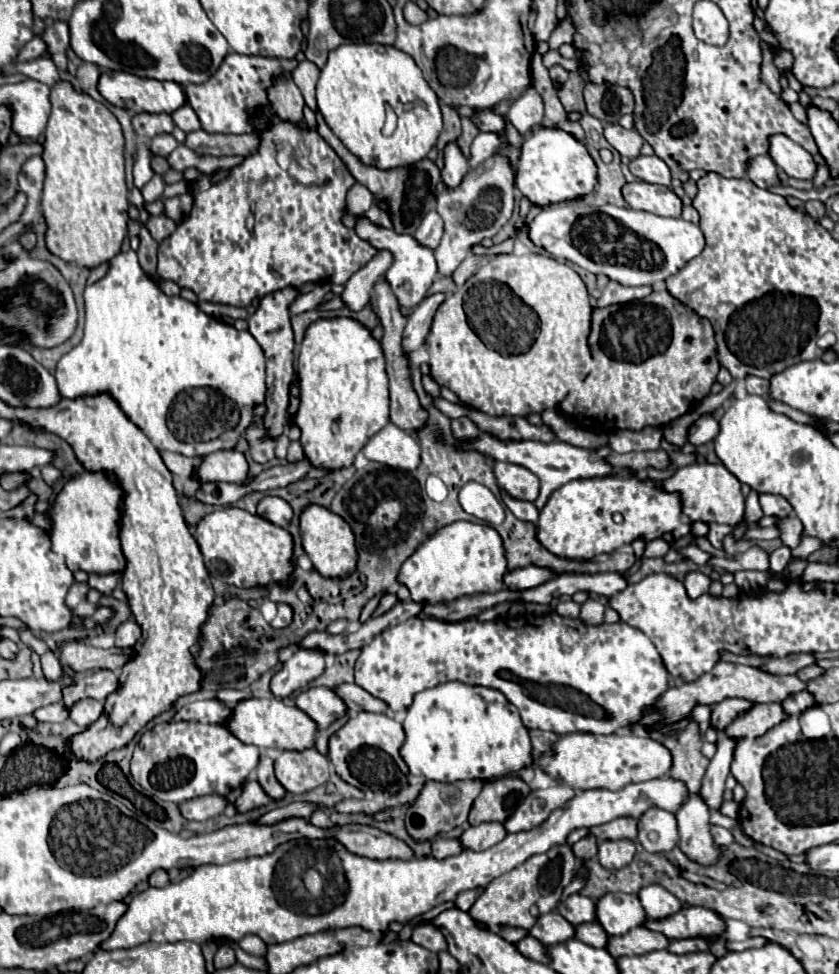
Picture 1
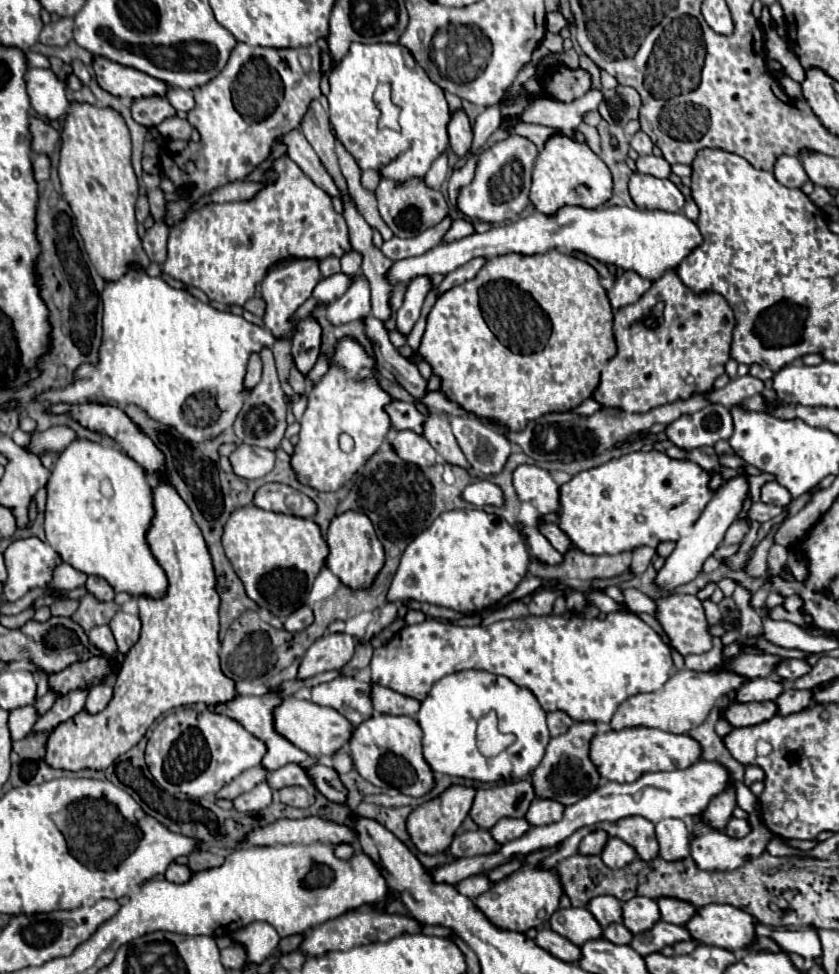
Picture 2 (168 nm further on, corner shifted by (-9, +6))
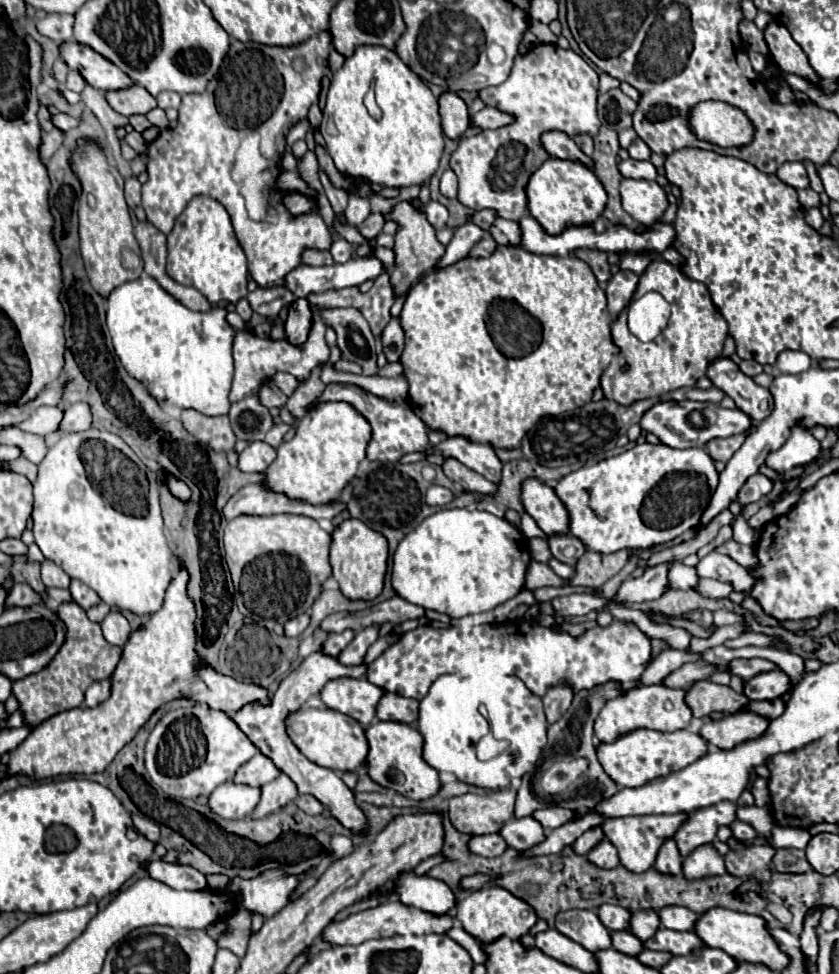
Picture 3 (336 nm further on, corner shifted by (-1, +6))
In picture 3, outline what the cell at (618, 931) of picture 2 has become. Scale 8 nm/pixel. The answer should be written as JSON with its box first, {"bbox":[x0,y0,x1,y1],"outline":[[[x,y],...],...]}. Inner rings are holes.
{"bbox":[610,930,642,956],"outline":[[[618,930],[618,932],[610,932],[612,936],[612,948],[618,952],[624,952],[628,956],[638,956],[642,952],[640,940],[628,932],[628,930]]]}

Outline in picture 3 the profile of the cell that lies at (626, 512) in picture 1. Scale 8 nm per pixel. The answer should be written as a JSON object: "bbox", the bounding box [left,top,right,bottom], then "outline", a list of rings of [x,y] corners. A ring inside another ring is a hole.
{"bbox":[554,442,718,554],"outline":[[[644,442],[636,444],[632,450],[626,450],[618,456],[606,458],[594,466],[580,468],[564,476],[554,490],[570,516],[568,532],[578,540],[582,540],[588,550],[598,554],[612,554],[624,548],[646,550],[650,546],[684,536],[700,520],[700,514],[704,512],[708,498],[712,498],[716,486],[718,486],[718,472],[714,468],[712,458],[704,450],[700,448],[672,450],[670,446],[664,444],[654,446]]]}

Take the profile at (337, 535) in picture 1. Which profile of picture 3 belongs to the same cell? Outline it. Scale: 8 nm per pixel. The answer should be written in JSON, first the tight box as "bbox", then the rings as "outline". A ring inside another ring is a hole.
{"bbox":[330,518,388,600],"outline":[[[356,518],[344,520],[332,532],[330,544],[330,566],[332,578],[338,582],[342,594],[350,600],[374,600],[384,586],[386,574],[386,560],[388,560],[388,542],[382,534],[370,530],[364,522]]]}

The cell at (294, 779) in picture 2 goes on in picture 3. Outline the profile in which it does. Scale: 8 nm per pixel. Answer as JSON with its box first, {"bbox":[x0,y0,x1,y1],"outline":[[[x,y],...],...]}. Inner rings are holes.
{"bbox":[252,774,298,818],"outline":[[[280,774],[276,780],[264,784],[260,790],[262,790],[262,798],[254,808],[252,818],[262,818],[266,814],[272,814],[298,796],[296,784],[286,774]]]}

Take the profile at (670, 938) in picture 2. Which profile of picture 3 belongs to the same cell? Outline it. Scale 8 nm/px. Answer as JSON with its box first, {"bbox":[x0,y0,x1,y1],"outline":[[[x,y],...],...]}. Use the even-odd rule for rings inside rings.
{"bbox":[644,926,704,956],"outline":[[[660,926],[660,928],[658,928],[658,932],[656,932],[650,940],[646,940],[646,942],[644,942],[644,948],[672,952],[674,956],[684,956],[684,954],[688,954],[688,952],[692,952],[692,950],[698,950],[698,948],[702,948],[702,946],[704,946],[704,944],[700,942],[700,938],[698,938],[698,942],[696,942],[696,934],[692,934],[692,930],[688,930],[688,932],[676,932],[676,930],[664,928],[664,926]]]}

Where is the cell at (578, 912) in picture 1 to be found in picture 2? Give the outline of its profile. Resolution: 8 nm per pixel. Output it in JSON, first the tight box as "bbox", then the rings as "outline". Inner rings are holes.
{"bbox":[588,896,622,924],"outline":[[[596,896],[590,900],[588,910],[594,914],[594,918],[602,924],[614,924],[614,922],[622,922],[622,902],[618,898],[612,896]]]}

